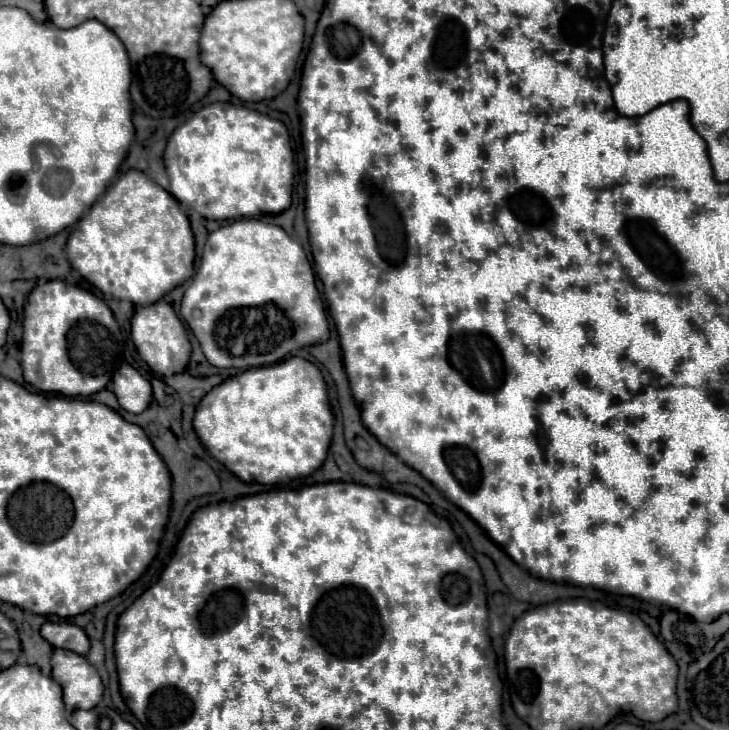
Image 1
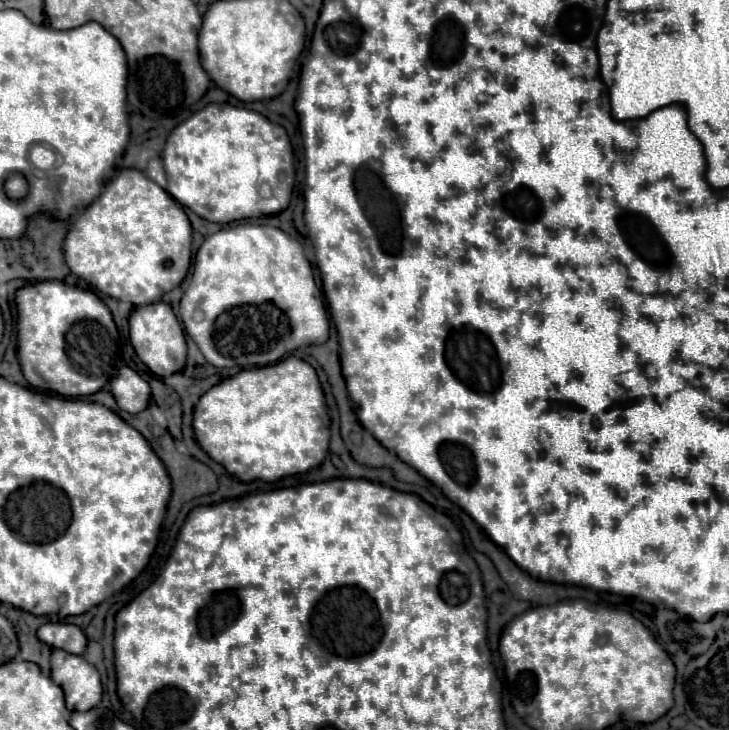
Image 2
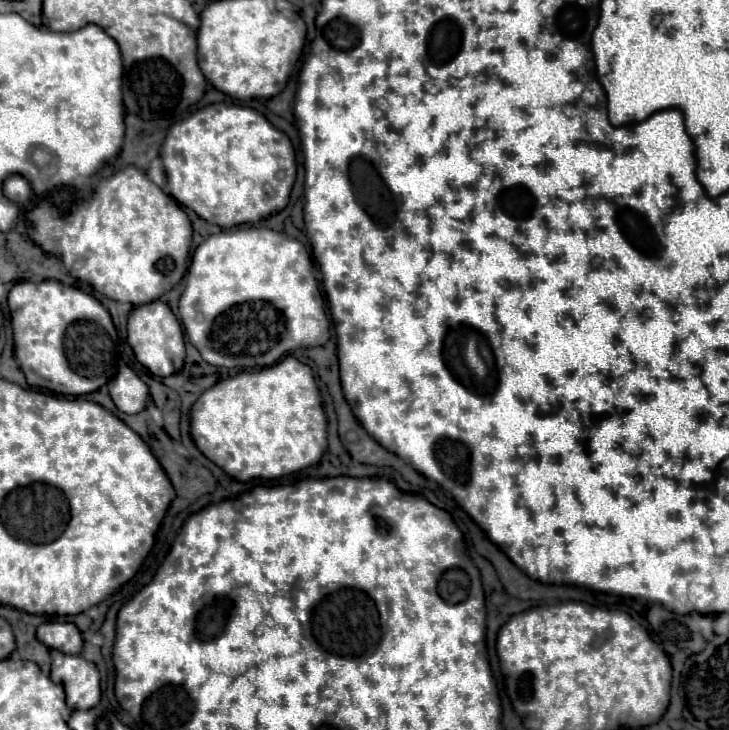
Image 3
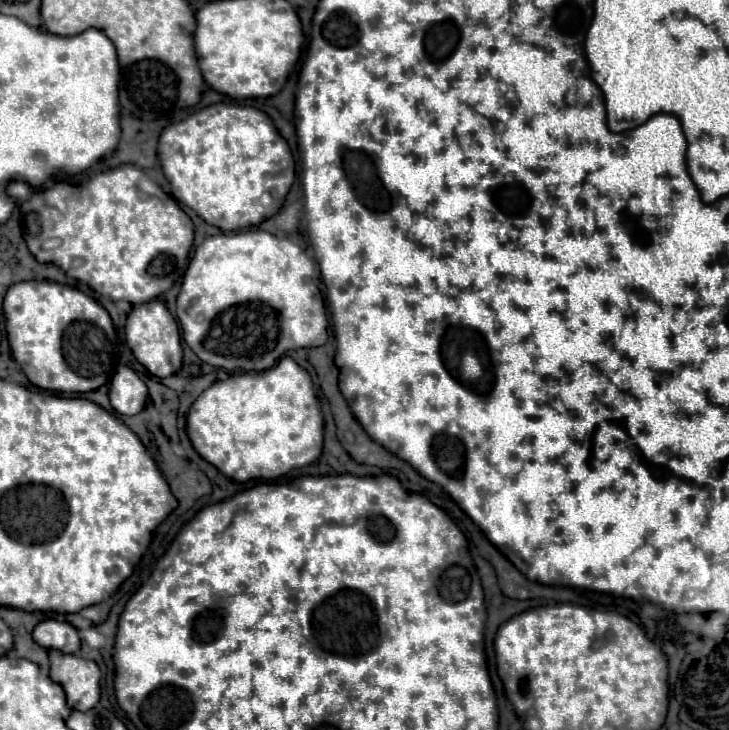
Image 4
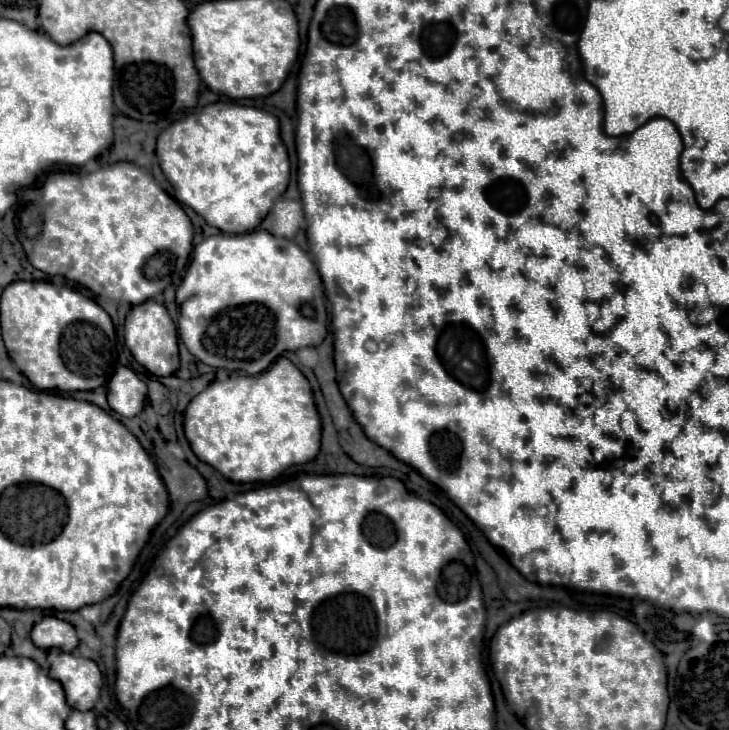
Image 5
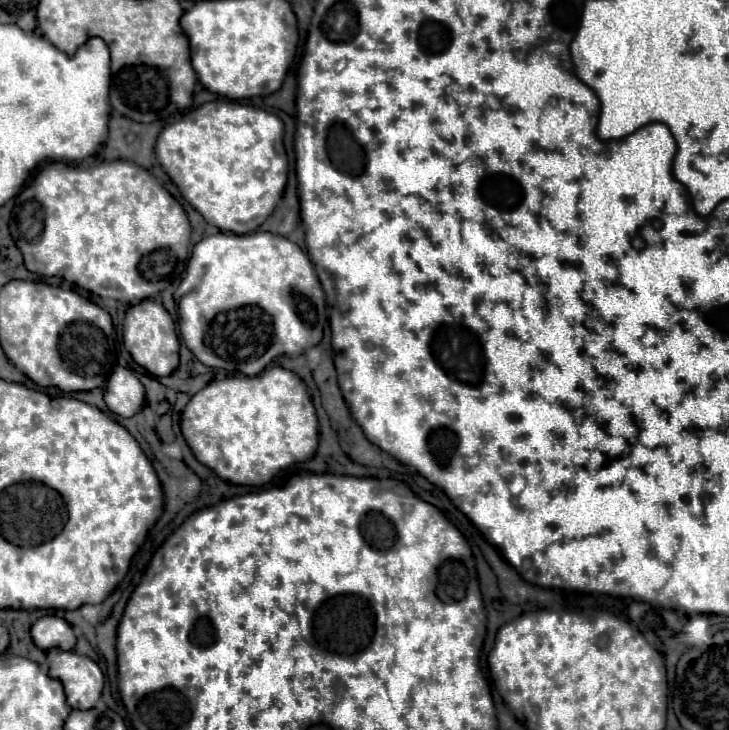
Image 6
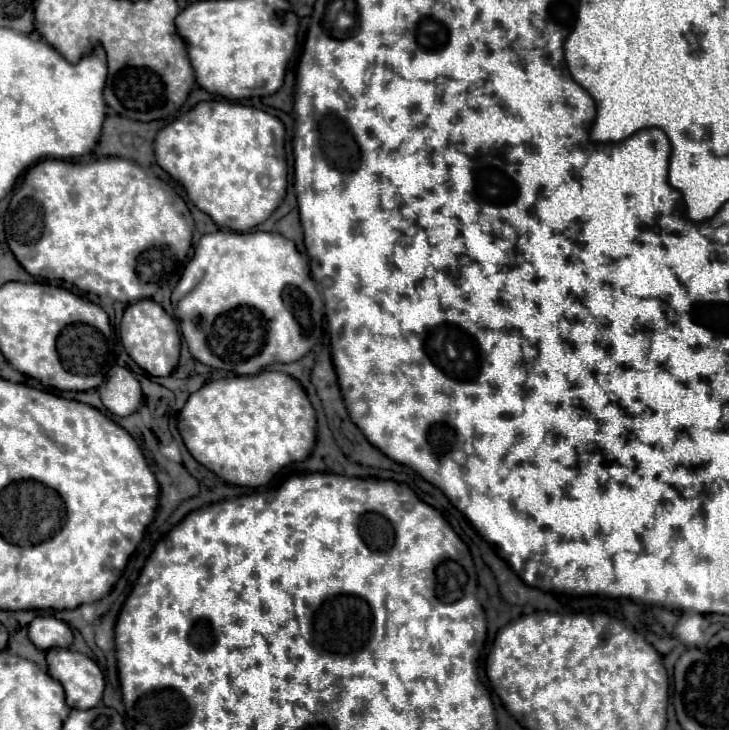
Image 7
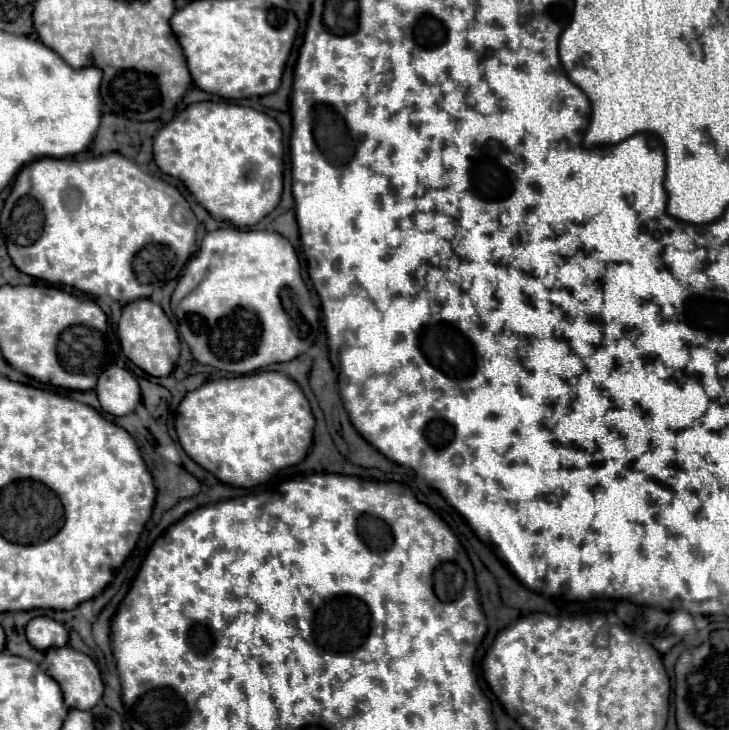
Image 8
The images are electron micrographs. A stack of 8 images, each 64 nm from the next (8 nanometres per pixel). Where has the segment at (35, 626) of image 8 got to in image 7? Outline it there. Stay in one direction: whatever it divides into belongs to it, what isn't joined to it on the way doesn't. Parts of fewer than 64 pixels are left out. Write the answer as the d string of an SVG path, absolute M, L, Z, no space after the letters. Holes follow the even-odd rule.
M40 616L34 618L28 626L30 642L40 650L50 648L68 648L72 644L72 630L68 624L54 616Z

